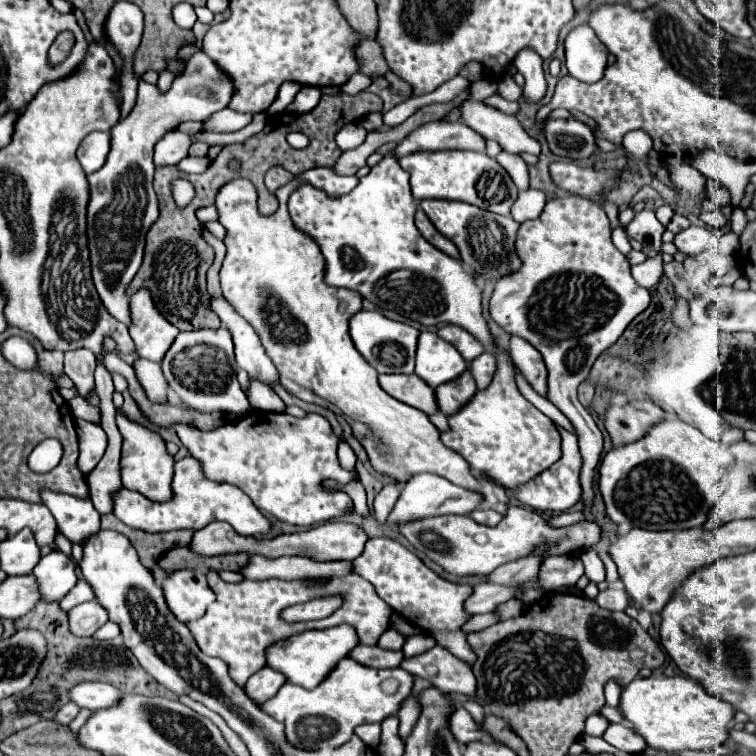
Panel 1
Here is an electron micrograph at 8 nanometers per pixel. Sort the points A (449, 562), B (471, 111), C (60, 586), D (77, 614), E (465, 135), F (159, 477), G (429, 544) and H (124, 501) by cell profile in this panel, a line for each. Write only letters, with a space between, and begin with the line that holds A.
A G
B
C
D
E
F
H

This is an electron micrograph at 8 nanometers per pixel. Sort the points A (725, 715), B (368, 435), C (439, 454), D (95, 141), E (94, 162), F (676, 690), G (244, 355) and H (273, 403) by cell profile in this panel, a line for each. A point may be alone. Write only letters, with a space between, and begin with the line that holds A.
A F
B C
D E
G
H

